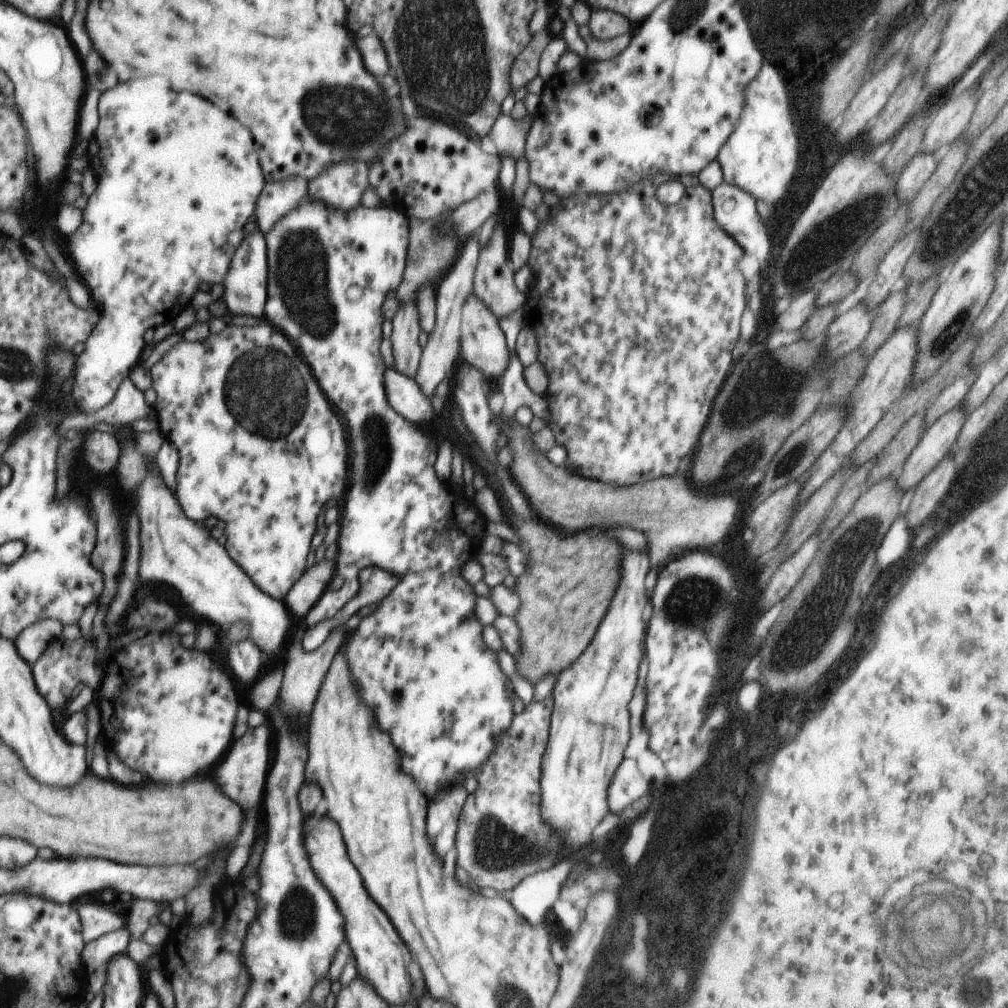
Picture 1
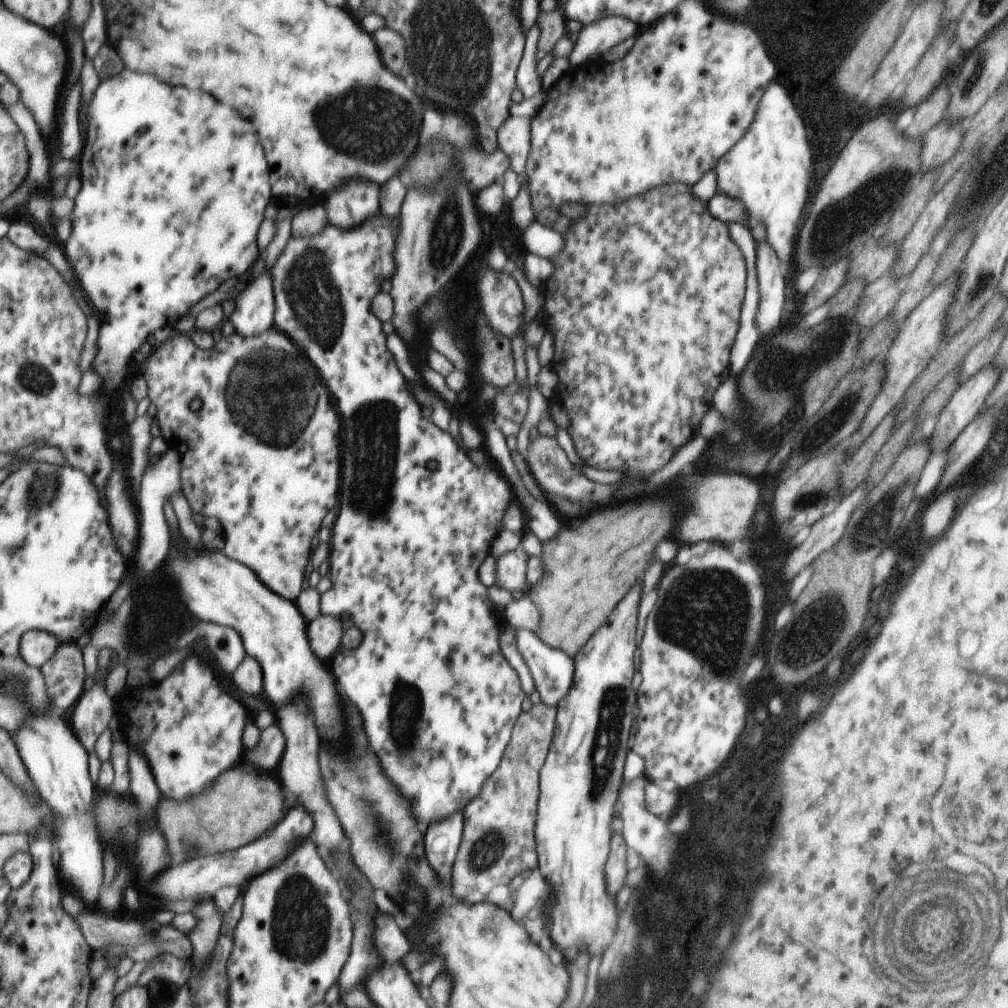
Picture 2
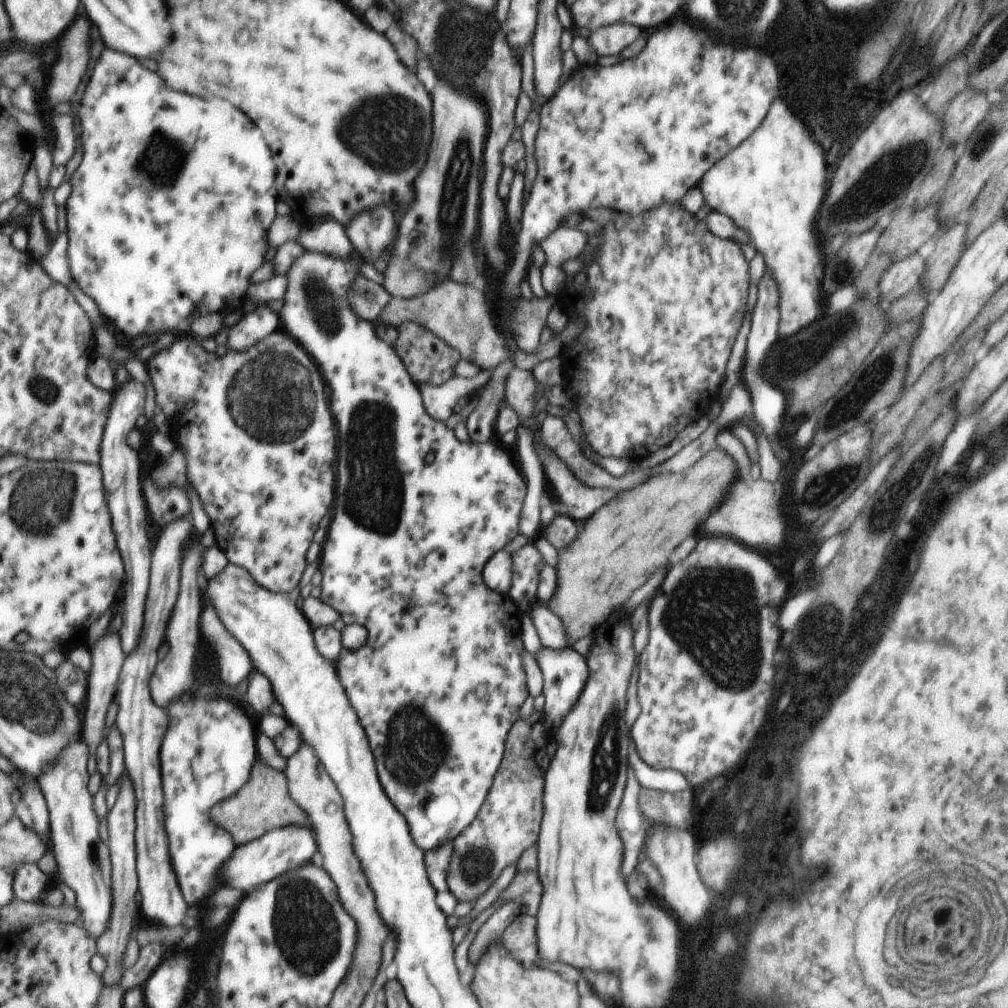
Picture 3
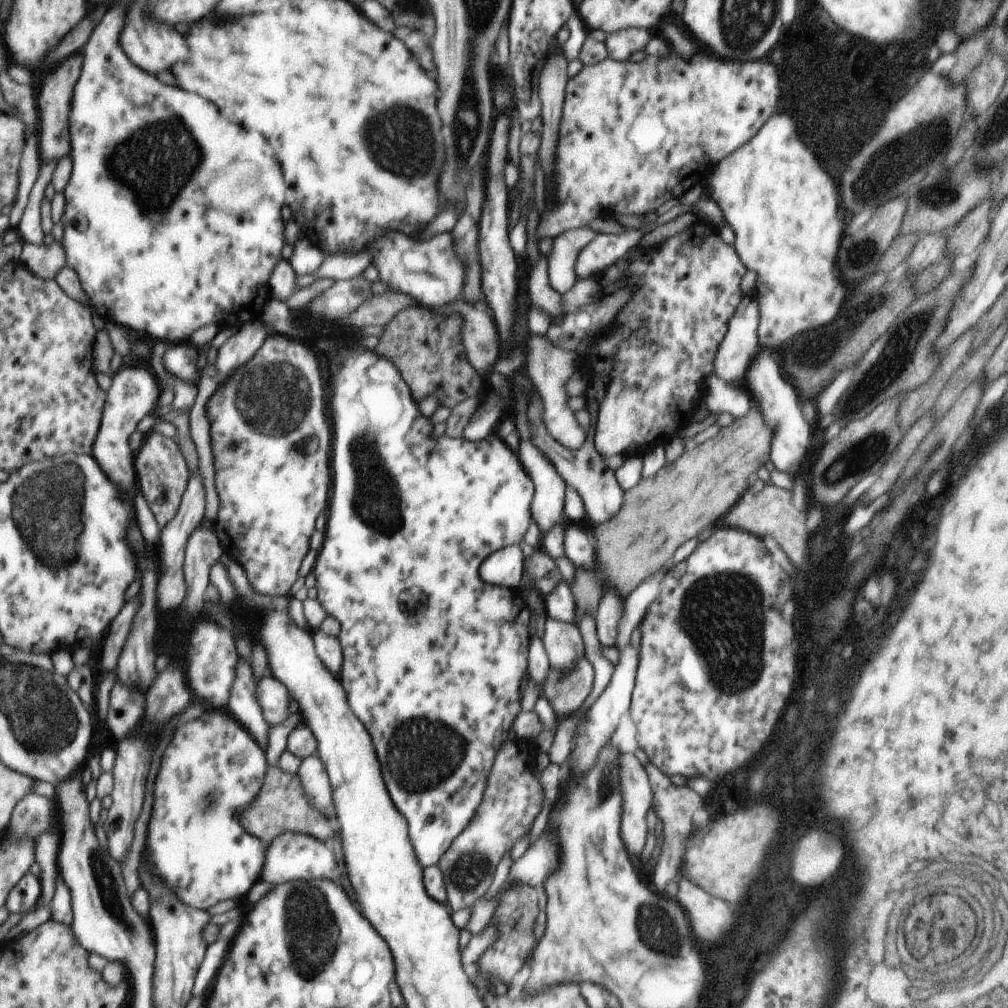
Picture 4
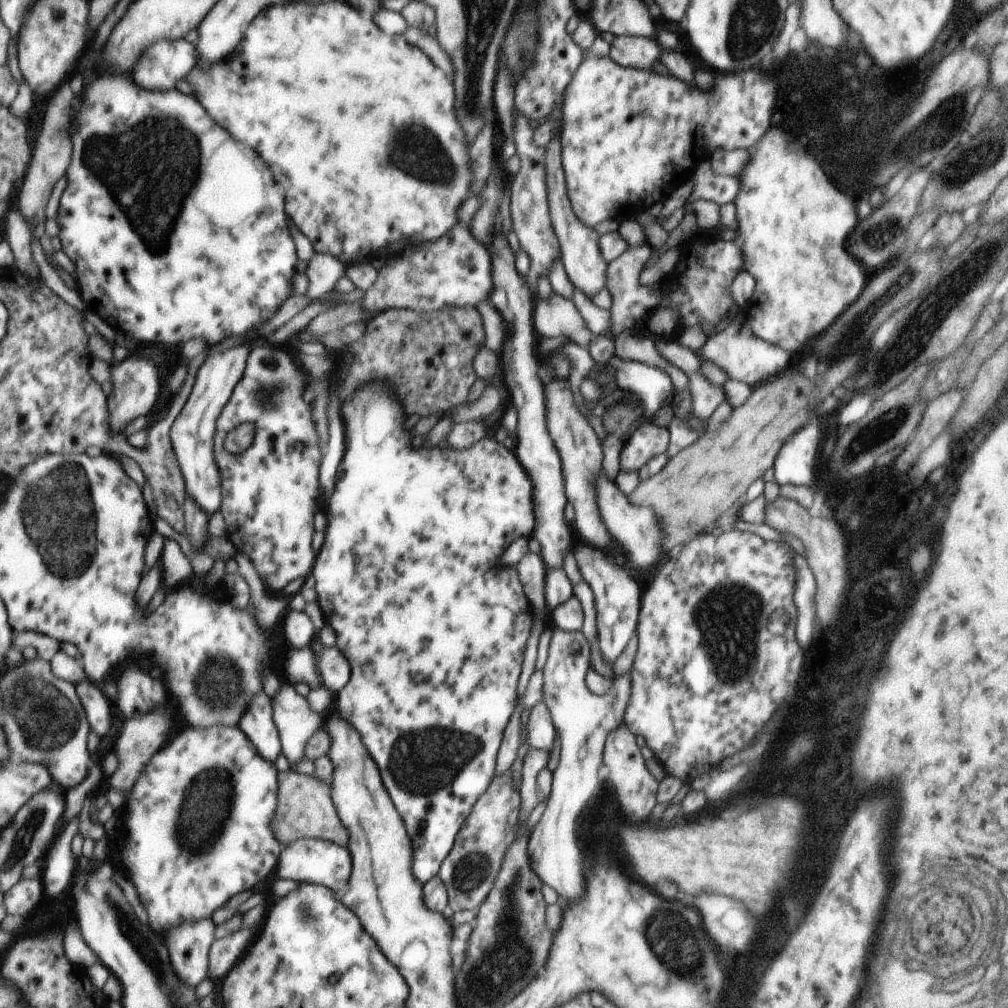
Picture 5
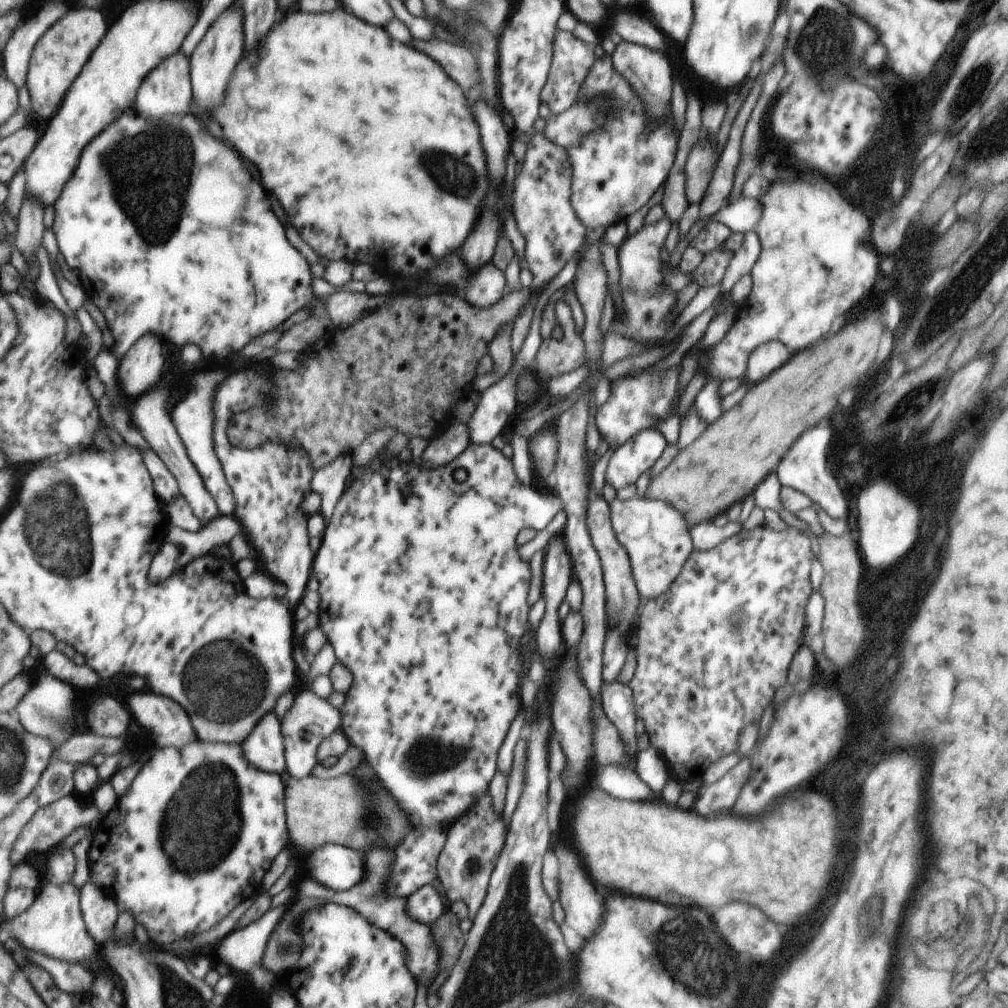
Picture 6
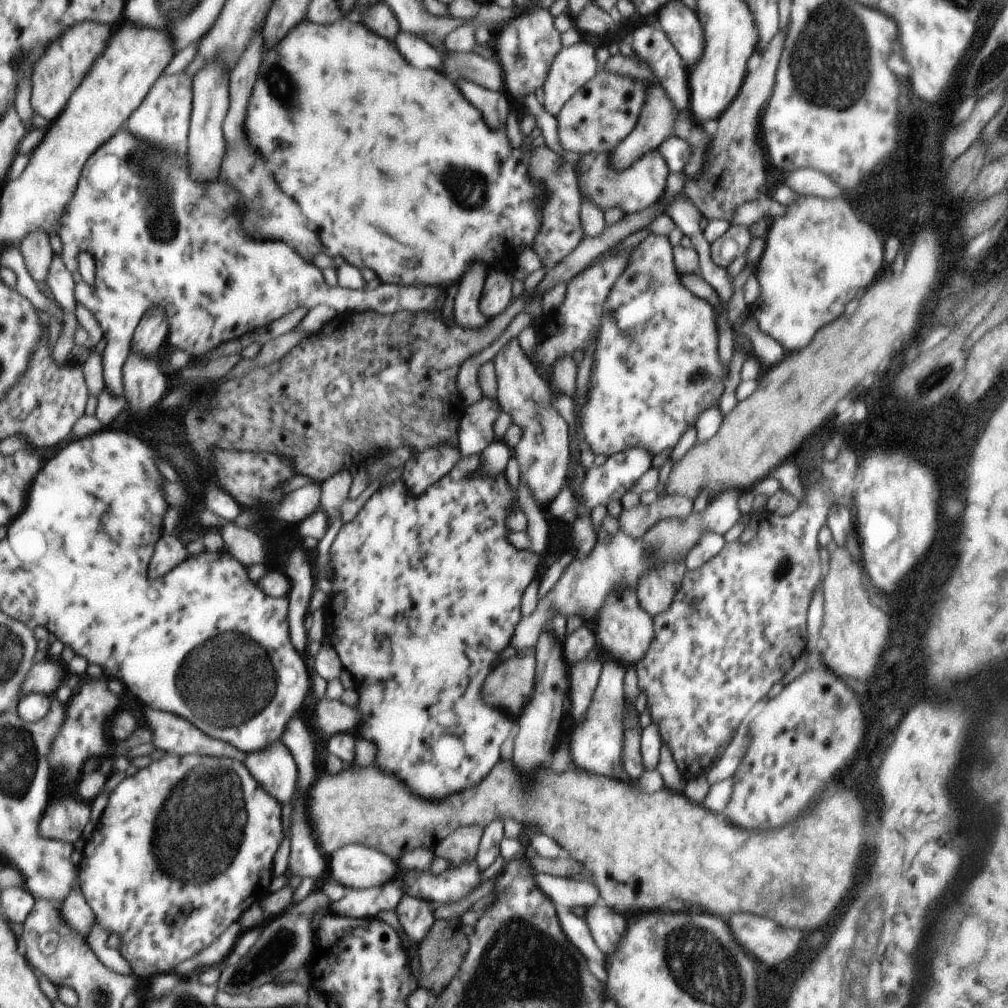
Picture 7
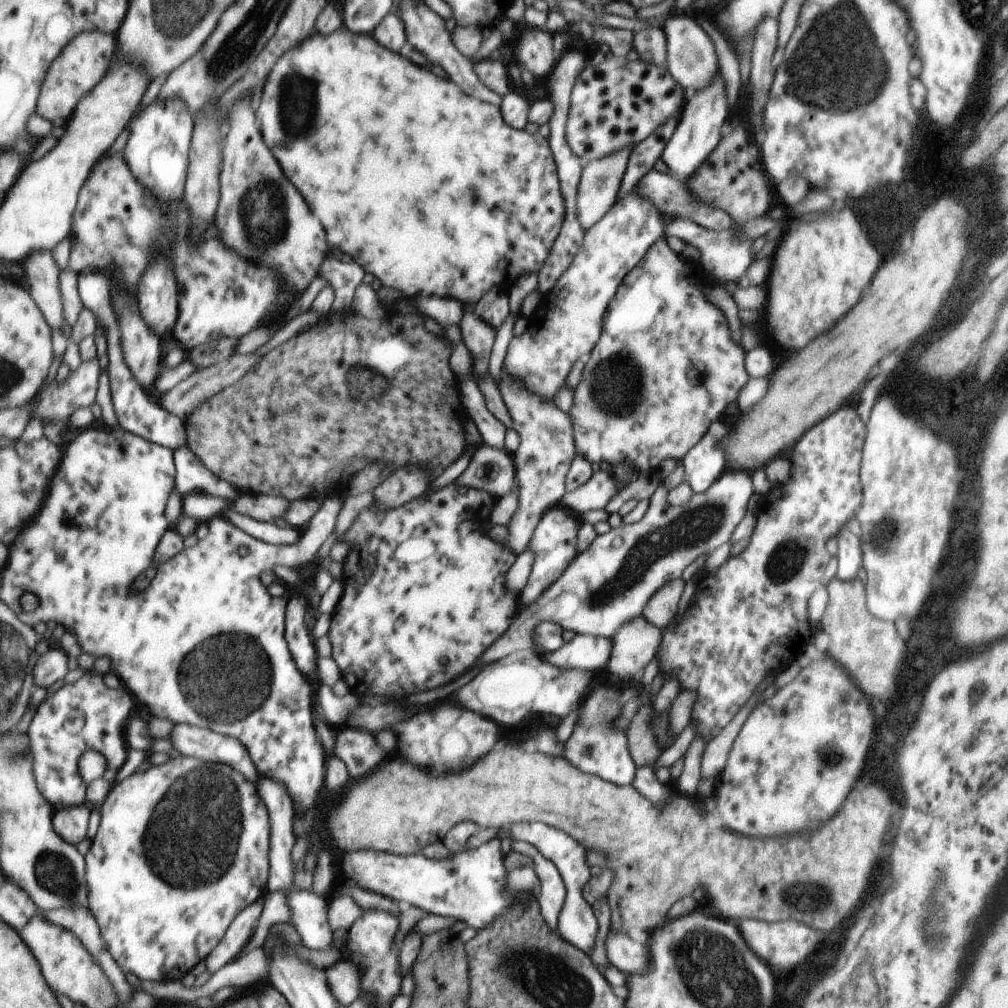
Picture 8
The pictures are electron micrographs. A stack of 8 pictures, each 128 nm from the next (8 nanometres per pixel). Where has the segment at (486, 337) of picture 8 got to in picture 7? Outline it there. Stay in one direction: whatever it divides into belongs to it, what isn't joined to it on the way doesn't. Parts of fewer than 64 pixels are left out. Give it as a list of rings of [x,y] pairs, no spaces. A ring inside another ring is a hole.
[[[471,264],[469,270],[465,270],[465,278],[459,280],[459,284],[453,290],[453,318],[455,324],[465,330],[483,328],[487,322],[478,308],[485,278],[485,266]]]

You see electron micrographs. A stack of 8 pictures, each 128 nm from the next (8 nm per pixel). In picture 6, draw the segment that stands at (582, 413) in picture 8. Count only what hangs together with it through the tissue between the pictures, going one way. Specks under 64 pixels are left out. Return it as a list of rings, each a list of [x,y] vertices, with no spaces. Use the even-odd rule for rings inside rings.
[[[663,216],[659,222],[643,224],[635,234],[629,234],[617,251],[617,264],[619,265],[618,291],[623,300],[625,322],[613,322],[611,328],[619,332],[623,338],[633,340],[659,340],[669,330],[665,324],[665,314],[673,306],[675,298],[671,294],[657,294],[657,284],[661,282],[659,270],[659,248],[669,232],[669,220]],[[675,368],[659,372],[659,374],[647,372],[647,374],[615,380],[607,402],[601,408],[597,408],[597,412],[595,412],[594,424],[599,438],[603,438],[607,448],[615,450],[629,438],[636,437],[641,430],[649,430],[649,428],[657,430],[655,428],[657,420],[661,420],[661,418],[665,420],[665,416],[669,412],[673,412],[673,415],[677,414],[677,406],[673,406],[673,410],[671,410],[671,396],[679,396],[675,392],[677,386],[677,370]]]

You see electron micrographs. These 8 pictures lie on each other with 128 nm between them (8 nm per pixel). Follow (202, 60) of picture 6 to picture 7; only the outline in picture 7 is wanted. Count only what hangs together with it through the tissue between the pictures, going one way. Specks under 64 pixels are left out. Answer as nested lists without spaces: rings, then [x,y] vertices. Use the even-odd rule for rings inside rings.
[[[221,60],[209,62],[194,80],[194,104],[192,122],[188,136],[189,166],[193,168],[191,180],[215,180],[221,172],[221,164],[225,158],[225,134],[223,122],[229,112],[230,74]]]

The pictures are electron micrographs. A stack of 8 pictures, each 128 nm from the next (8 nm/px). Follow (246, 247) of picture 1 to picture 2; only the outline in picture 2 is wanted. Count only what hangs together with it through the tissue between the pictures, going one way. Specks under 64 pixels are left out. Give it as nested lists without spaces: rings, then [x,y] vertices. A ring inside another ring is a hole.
[[[263,254],[250,268],[247,280],[249,286],[240,292],[231,320],[239,334],[255,336],[275,325],[276,298],[272,270],[268,269],[268,262]]]

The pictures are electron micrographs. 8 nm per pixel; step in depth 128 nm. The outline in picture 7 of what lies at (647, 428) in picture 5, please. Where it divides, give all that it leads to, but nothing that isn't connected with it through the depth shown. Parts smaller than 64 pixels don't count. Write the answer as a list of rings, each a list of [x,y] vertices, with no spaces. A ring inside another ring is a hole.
[[[629,448],[623,450],[623,452],[609,456],[601,466],[592,465],[585,470],[585,476],[583,476],[583,482],[579,486],[579,490],[573,494],[571,490],[563,487],[562,490],[551,500],[551,504],[545,508],[553,518],[561,518],[563,514],[579,508],[579,506],[585,506],[587,510],[592,510],[598,505],[607,506],[609,502],[619,501],[626,491],[637,482],[637,480],[647,473],[651,467],[651,454],[643,448]]]

